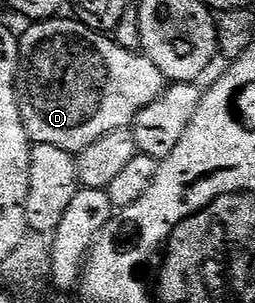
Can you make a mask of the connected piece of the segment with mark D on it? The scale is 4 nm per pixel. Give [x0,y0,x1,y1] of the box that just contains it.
[17,18,169,154]

